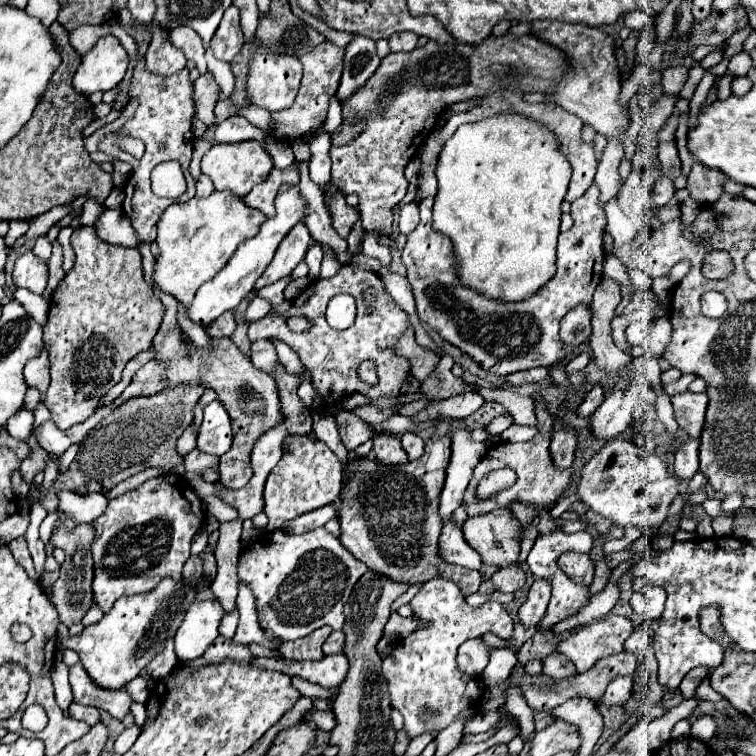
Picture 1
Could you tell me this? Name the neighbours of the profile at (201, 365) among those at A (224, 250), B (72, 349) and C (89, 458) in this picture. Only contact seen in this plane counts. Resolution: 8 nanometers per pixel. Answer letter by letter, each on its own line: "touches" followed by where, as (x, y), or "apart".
A: touches (166, 292)
B: touches (162, 315)
C: touches (188, 383)

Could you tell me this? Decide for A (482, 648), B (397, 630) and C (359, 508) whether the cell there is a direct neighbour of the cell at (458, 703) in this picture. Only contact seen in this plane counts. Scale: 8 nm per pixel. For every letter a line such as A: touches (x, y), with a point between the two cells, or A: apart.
A: touches (457, 660)
B: touches (415, 628)
C: touches (434, 577)

